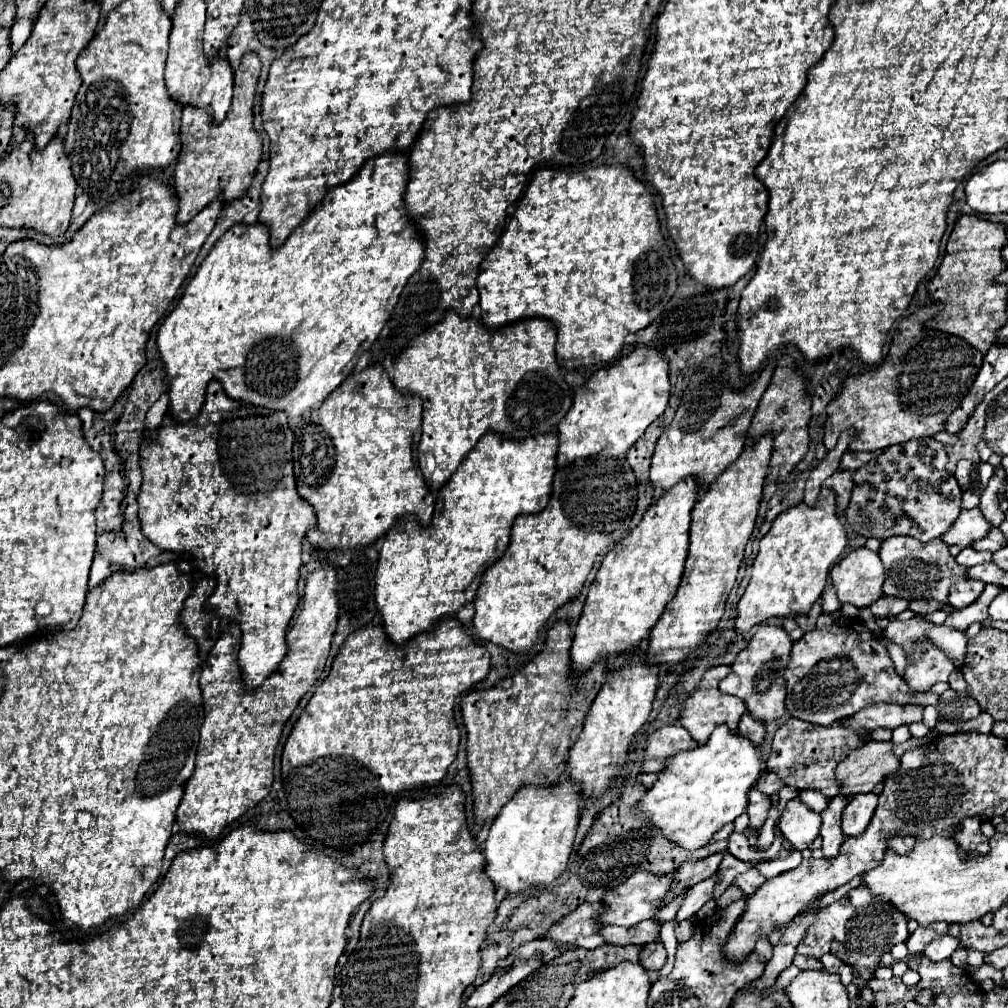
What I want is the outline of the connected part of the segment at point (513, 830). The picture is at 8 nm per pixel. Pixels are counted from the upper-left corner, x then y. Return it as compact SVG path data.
M562 780L552 788L526 786L500 810L494 824L490 826L490 834L482 850L486 858L484 872L492 880L496 890L504 890L508 896L528 892L528 890L540 890L552 884L566 870L574 836L576 836L576 828L578 828L578 818L580 818L578 814L580 800L582 800L580 788L572 784L570 780Z

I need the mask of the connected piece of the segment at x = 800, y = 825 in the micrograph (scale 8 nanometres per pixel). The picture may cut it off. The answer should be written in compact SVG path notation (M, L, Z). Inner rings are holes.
M800 800L788 802L780 816L780 830L794 850L810 848L820 834L820 824L820 814L808 810Z

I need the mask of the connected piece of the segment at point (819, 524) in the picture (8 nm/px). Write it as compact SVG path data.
M822 488L816 506L804 502L784 510L772 522L770 532L760 540L758 556L752 564L752 578L744 596L738 602L736 630L748 632L772 616L808 614L812 604L820 598L830 568L838 562L848 546L846 530L836 514L834 490Z

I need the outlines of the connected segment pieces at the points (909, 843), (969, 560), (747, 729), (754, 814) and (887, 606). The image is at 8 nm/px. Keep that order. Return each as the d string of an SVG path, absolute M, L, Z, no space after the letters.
M894 836L892 842L890 842L890 848L894 848L898 854L906 854L908 850L912 850L914 842L916 840L910 838L910 836Z
M972 546L962 548L962 552L956 556L956 562L966 566L966 568L976 566L976 564L984 564L984 562L990 562L990 560L992 560L992 552L978 552Z
M744 712L738 724L738 734L750 738L754 744L760 744L766 736L766 724L753 718L752 714Z
M752 790L748 794L748 816L750 816L750 826L752 828L760 828L766 820L766 814L768 814L768 808L770 808L770 796L758 792L758 790Z
M882 596L880 600L876 600L870 610L876 618L886 618L886 616L896 616L900 612L904 612L908 608L908 602L904 602L902 598L888 598L888 596Z

